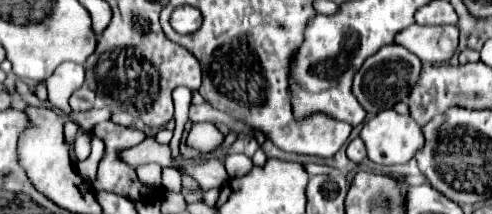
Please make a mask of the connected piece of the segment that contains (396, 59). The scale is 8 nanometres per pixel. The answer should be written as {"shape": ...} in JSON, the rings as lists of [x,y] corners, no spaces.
{"shape":[[[396,44],[382,46],[356,72],[354,82],[352,82],[352,94],[356,96],[356,100],[362,104],[362,108],[368,114],[378,114],[408,96],[410,88],[416,84],[420,76],[420,64],[422,62],[402,46],[396,46]]]}

